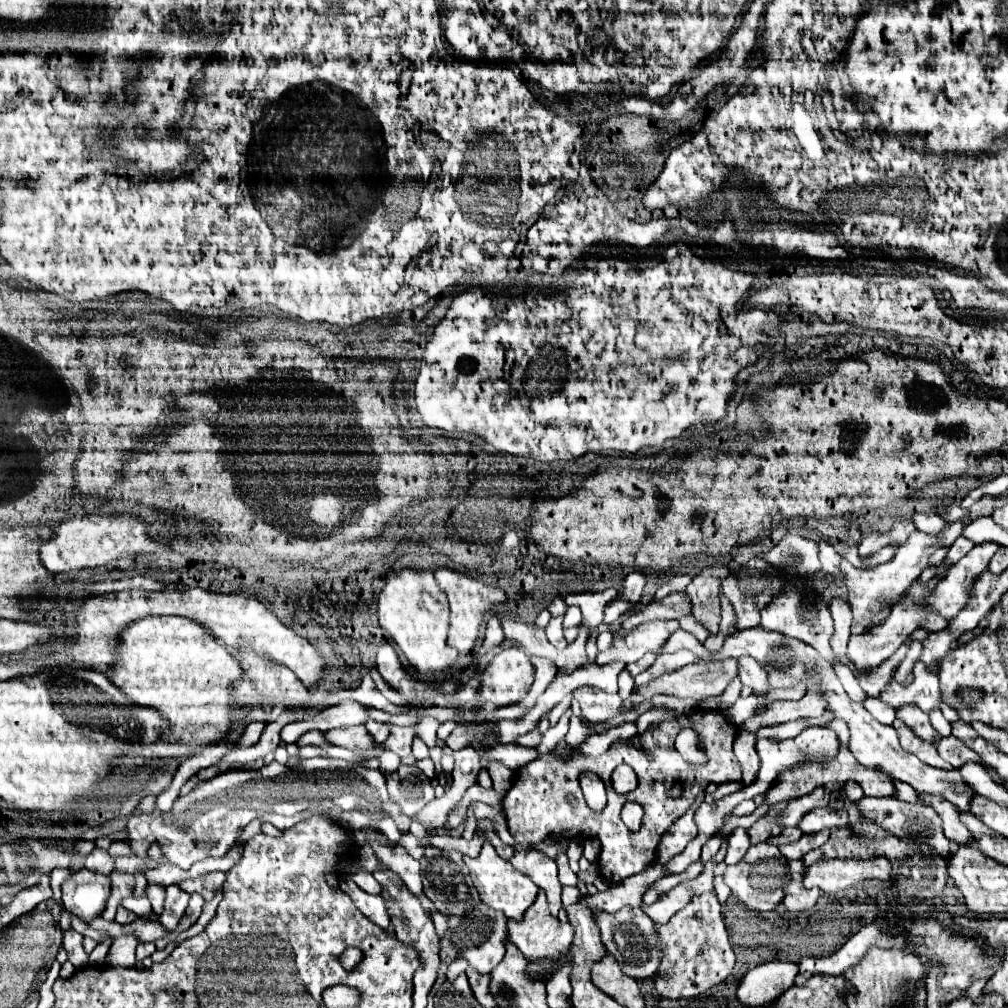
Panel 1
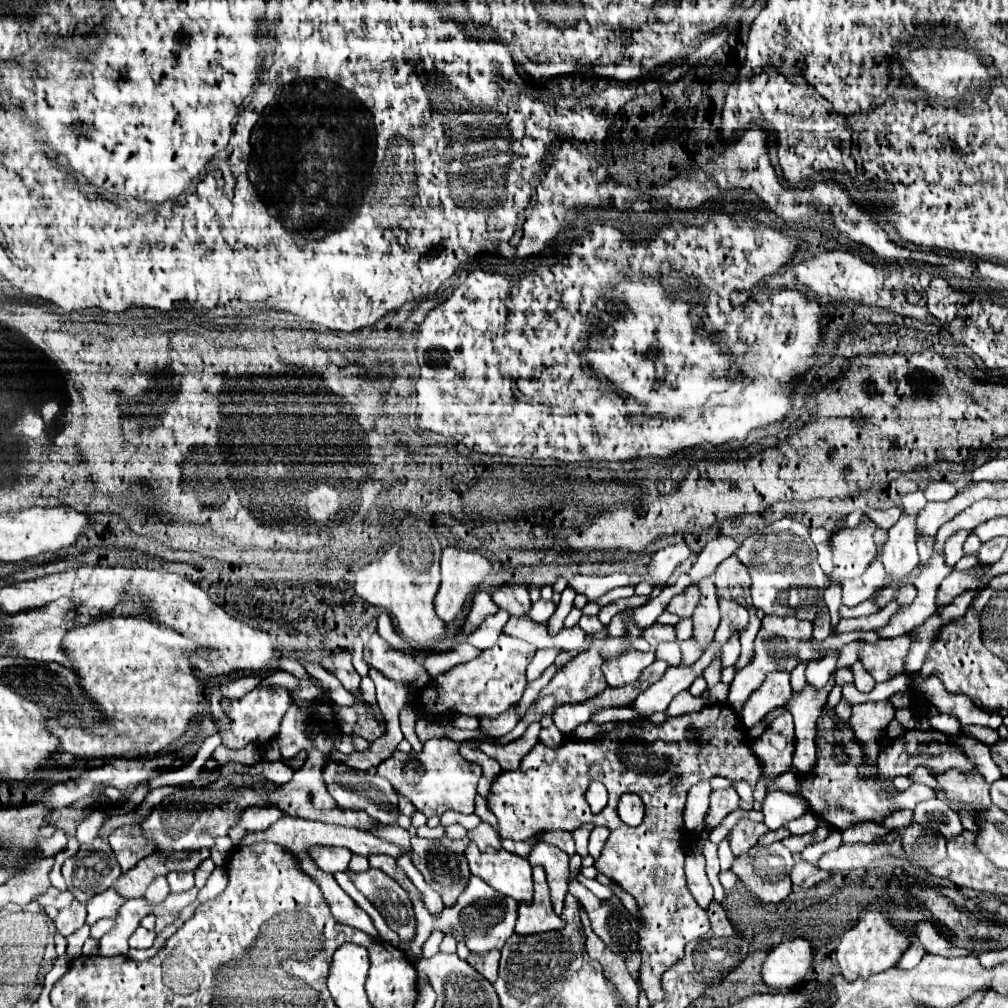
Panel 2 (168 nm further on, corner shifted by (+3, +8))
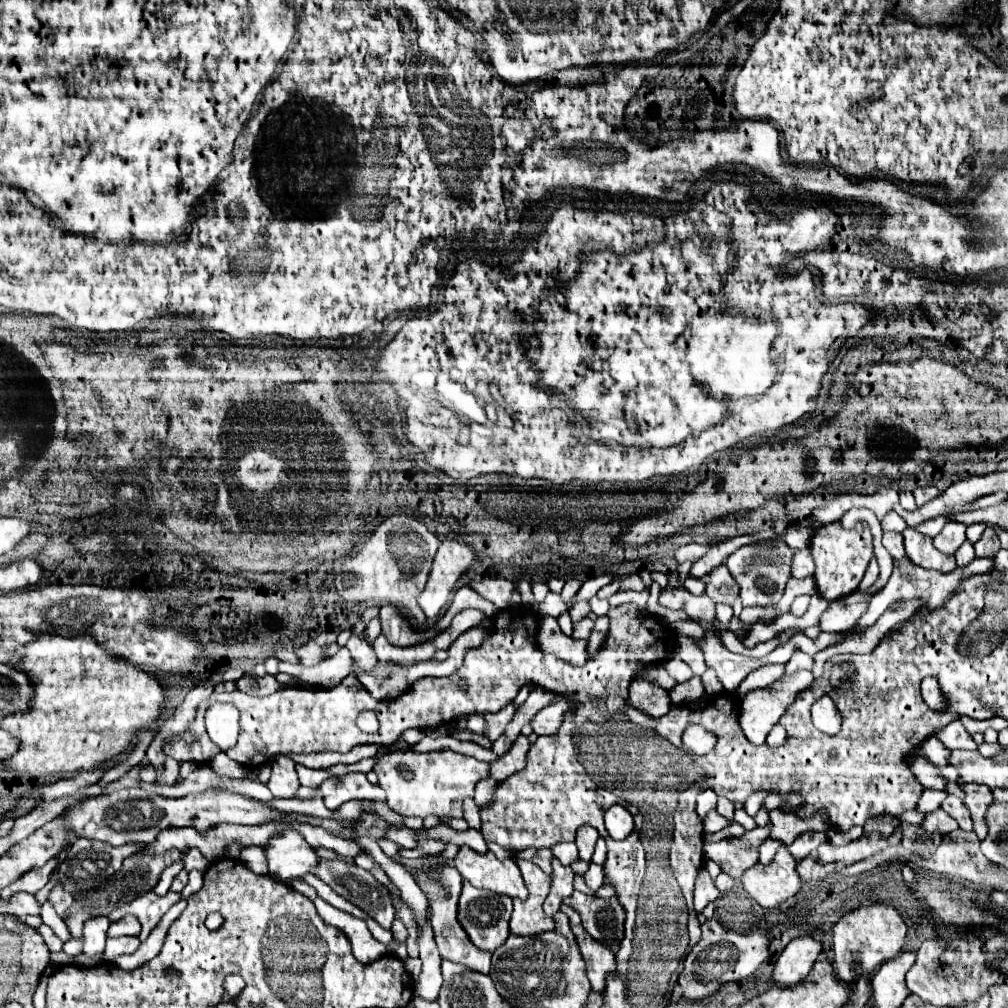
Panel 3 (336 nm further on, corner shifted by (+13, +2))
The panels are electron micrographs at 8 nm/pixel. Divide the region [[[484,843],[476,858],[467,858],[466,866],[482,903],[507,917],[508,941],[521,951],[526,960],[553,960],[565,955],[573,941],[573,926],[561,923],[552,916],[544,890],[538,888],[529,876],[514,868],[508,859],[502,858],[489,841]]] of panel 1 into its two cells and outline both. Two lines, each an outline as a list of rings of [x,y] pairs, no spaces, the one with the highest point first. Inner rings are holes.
[[[489,841],[484,843],[476,858],[466,860],[473,885],[479,893],[482,903],[503,912],[507,919],[521,920],[527,909],[533,905],[540,888],[529,876],[514,868],[508,859],[502,858]]]
[[[543,889],[539,890],[533,905],[531,905],[521,920],[508,919],[509,936],[508,941],[521,951],[526,960],[553,960],[560,955],[565,955],[574,937],[574,929],[570,923],[564,924],[557,917],[550,914],[548,900]]]

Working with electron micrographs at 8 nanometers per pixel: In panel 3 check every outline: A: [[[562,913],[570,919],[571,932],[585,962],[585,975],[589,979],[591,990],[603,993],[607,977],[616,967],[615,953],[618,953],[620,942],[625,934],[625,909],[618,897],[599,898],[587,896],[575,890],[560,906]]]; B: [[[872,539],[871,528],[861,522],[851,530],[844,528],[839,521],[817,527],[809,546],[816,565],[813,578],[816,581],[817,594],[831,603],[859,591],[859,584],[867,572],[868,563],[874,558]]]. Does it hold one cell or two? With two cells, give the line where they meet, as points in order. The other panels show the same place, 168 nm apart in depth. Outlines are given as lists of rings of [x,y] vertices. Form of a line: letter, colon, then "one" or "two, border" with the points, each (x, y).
A: two, border (563, 903), (569, 905), (579, 915), (581, 925), (593, 938), (614, 953)
B: one

